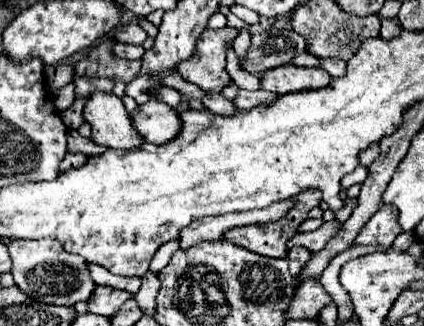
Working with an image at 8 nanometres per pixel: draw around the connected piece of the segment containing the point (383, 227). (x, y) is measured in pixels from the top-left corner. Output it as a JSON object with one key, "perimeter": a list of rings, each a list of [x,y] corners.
{"perimeter":[[[386,204],[364,224],[354,244],[390,246],[400,232],[402,228],[398,228],[398,208]]]}

